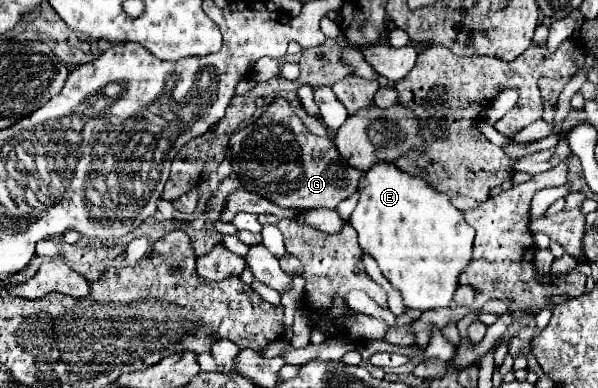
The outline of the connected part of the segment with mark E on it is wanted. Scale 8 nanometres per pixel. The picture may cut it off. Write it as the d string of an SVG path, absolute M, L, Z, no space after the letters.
M379 161L365 173L365 187L359 189L359 201L349 223L359 235L363 253L371 255L377 261L381 273L395 289L401 291L407 309L427 311L451 305L451 297L457 289L457 277L471 259L475 229L465 221L463 211L451 205L445 193L437 193L433 185L427 185L427 181L421 177L411 177L395 163Z

